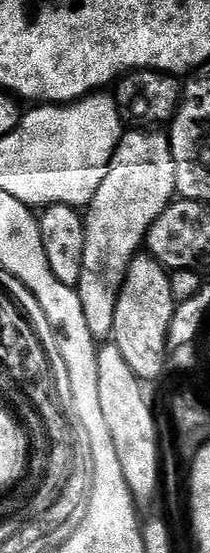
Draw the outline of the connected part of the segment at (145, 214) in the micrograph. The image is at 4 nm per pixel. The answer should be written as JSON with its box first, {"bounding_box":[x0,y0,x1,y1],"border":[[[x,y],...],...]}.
{"bounding_box":[77,128,175,339],"border":[[[135,128],[124,133],[103,171],[99,187],[85,207],[83,219],[85,244],[77,289],[85,321],[95,339],[111,338],[113,312],[116,311],[117,296],[129,264],[146,243],[147,229],[175,197],[175,173],[168,135],[147,128]]]}

